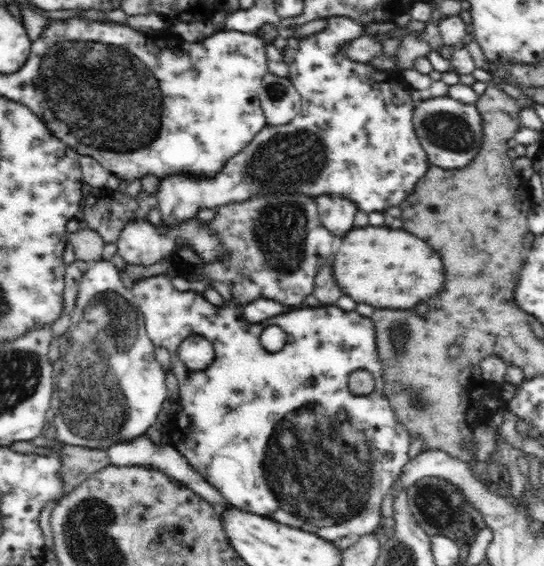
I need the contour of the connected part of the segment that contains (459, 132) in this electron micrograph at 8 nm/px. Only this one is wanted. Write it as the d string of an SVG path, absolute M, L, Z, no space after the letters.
M449 95L429 97L415 104L413 114L415 132L429 158L429 163L437 165L443 172L466 168L482 144L482 116L475 104L461 103Z

